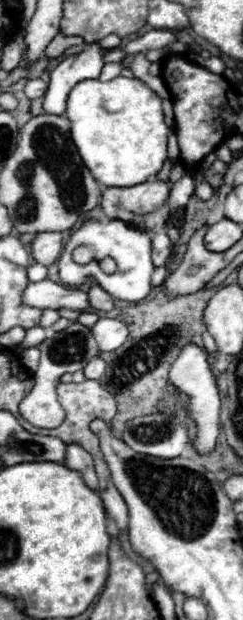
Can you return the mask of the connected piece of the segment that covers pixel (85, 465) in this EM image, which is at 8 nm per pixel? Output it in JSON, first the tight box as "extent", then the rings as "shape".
{"extent":[63,443,97,491],"shape":[[[69,443],[67,445],[67,451],[65,451],[65,461],[63,461],[65,467],[69,469],[75,469],[75,471],[81,471],[83,477],[85,477],[85,483],[97,491],[97,475],[95,475],[95,461],[93,457],[81,449],[81,445],[77,443]]]}

